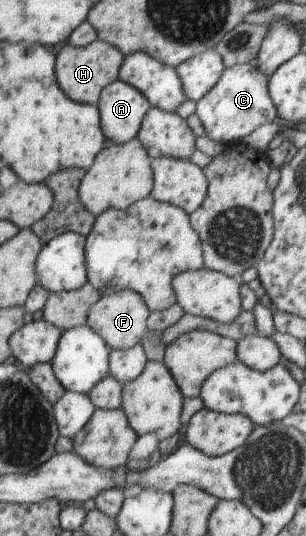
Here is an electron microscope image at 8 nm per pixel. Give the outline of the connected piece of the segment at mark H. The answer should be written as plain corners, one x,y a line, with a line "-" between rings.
98,39
84,47
63,43
58,46
57,51
56,81
59,81
60,89
63,89
67,97
72,98
72,101
96,106
102,88
118,79
124,55
119,49
116,49
116,46

